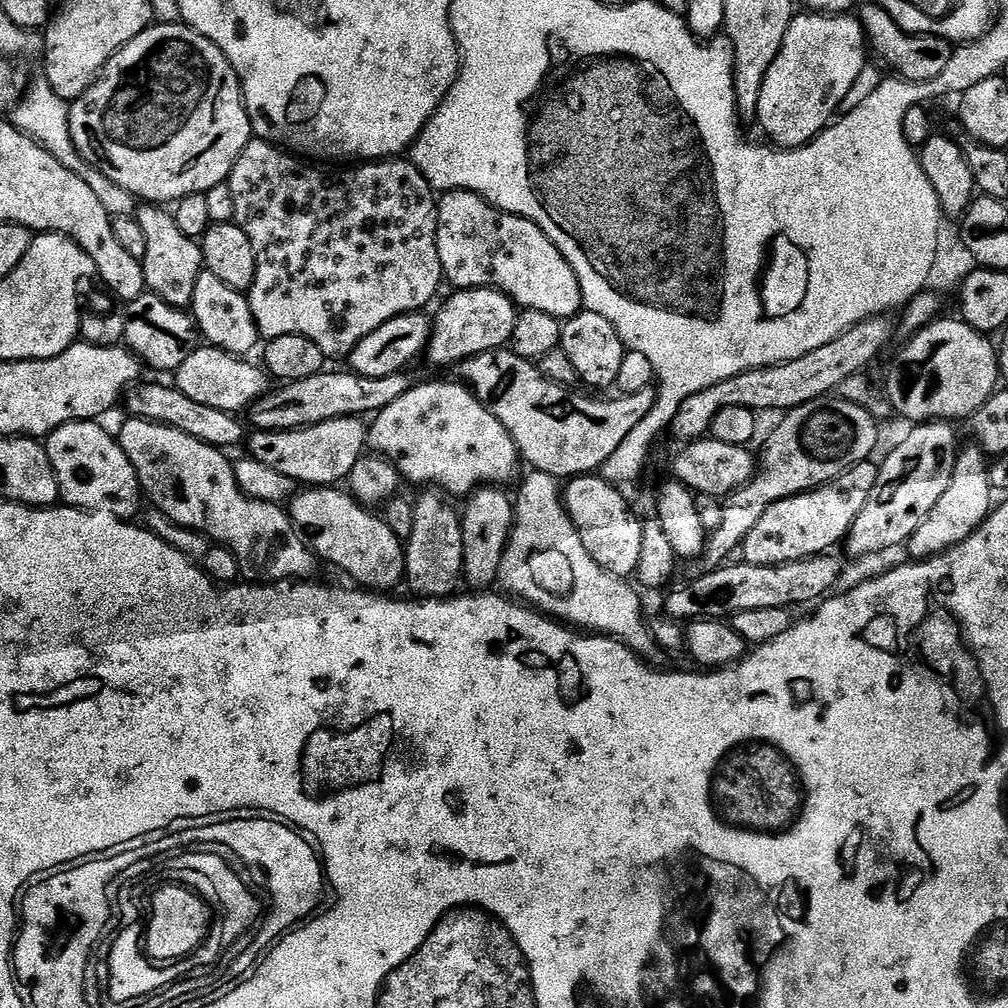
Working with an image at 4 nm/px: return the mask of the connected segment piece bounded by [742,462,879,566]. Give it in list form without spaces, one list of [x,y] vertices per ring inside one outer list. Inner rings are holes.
[[[865,462],[812,492],[774,502],[774,506],[770,506],[770,510],[758,518],[758,526],[746,534],[742,545],[743,563],[774,566],[831,553],[835,549],[832,547],[845,539],[858,514],[862,513],[866,500],[878,482],[878,476],[879,467],[875,463]]]

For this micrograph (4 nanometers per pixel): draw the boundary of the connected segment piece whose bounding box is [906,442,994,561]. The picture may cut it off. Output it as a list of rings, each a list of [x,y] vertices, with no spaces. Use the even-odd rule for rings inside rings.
[[[969,442],[959,449],[949,486],[943,491],[942,498],[938,499],[930,514],[914,530],[913,536],[907,540],[906,545],[913,561],[929,560],[931,556],[958,546],[963,540],[970,538],[970,534],[974,534],[978,526],[982,526],[982,522],[986,522],[994,507],[994,489],[990,482],[989,467],[990,457],[979,444]]]

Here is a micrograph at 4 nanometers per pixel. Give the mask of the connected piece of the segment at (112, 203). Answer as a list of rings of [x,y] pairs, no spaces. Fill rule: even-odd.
[[[40,78],[37,84],[35,81],[29,87],[20,105],[16,107],[16,111],[11,113],[10,120],[20,131],[37,140],[47,152],[51,152],[54,158],[58,158],[58,162],[62,162],[62,166],[66,166],[66,170],[78,174],[78,178],[82,178],[82,182],[86,182],[86,186],[90,186],[90,190],[94,190],[94,194],[98,194],[102,206],[106,206],[109,216],[113,218],[118,216],[135,217],[138,212],[138,197],[130,194],[130,190],[122,190],[122,186],[118,186],[118,182],[110,182],[110,178],[106,178],[106,174],[102,174],[90,162],[84,160],[83,154],[80,153],[70,134],[69,111],[69,105],[52,89],[47,79]]]

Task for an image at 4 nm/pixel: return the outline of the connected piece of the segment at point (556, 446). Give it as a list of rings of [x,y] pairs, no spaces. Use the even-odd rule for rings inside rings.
[[[497,350],[483,352],[458,365],[459,379],[467,384],[476,396],[510,430],[514,442],[518,446],[521,457],[529,469],[545,472],[557,478],[575,478],[587,476],[603,469],[604,463],[622,446],[627,436],[639,428],[643,420],[647,420],[650,410],[656,405],[655,387],[638,390],[629,396],[621,395],[620,400],[595,400],[592,396],[583,396],[580,392],[572,392],[571,387],[550,382],[540,373],[533,361],[523,360],[517,352]]]

